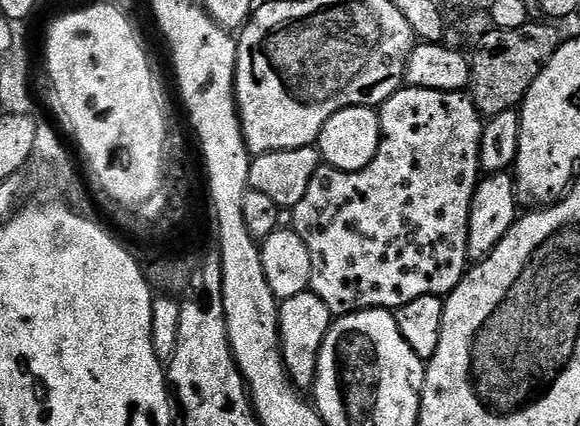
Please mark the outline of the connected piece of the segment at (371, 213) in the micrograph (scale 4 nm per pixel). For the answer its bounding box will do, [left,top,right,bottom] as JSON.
[292,86,484,317]

